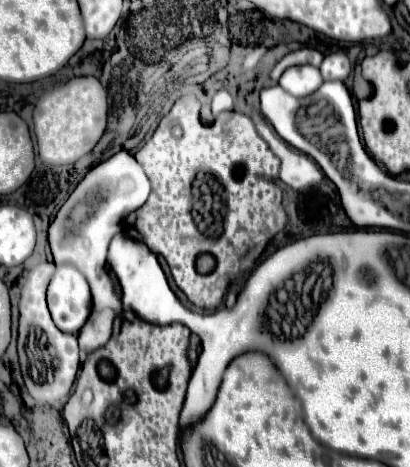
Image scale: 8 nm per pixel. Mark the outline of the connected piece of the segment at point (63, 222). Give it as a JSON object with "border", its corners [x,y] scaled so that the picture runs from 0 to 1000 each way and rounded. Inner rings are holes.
{"border":[[[307,321],[283,325],[273,338],[263,338],[259,347],[244,347],[239,355],[229,355],[205,385],[185,398],[185,407],[171,415],[166,433],[151,441],[151,450],[141,454],[137,471],[122,480],[117,493],[117,510],[122,510],[122,531],[132,544],[132,561],[176,561],[215,600],[220,621],[224,621],[224,638],[229,638],[229,660],[224,672],[215,681],[215,690],[200,698],[195,715],[190,715],[190,732],[195,732],[195,771],[205,775],[215,754],[229,754],[234,745],[254,741],[273,715],[273,690],[283,681],[283,672],[293,668],[293,642],[278,630],[278,612],[273,600],[259,582],[259,535],[263,535],[263,518],[273,514],[273,505],[283,497],[298,493],[298,471],[337,450],[356,424],[366,415],[366,390],[346,364],[346,355],[327,343],[327,334]],[[195,428],[239,428],[239,437],[224,445],[224,454],[190,480],[190,484],[171,484],[166,480],[166,458],[180,454],[180,437]]]}

